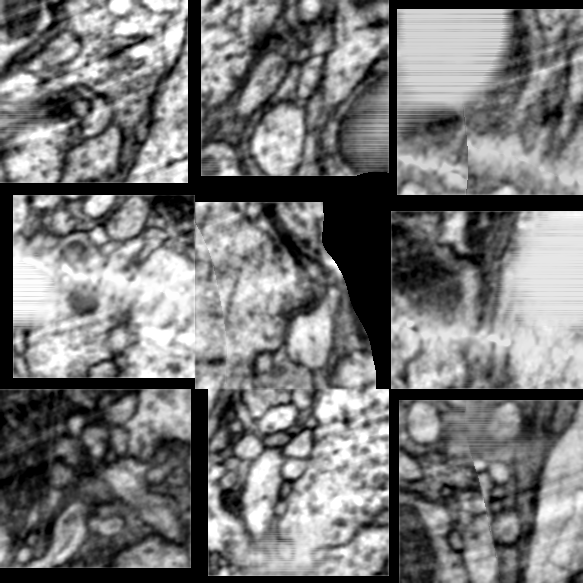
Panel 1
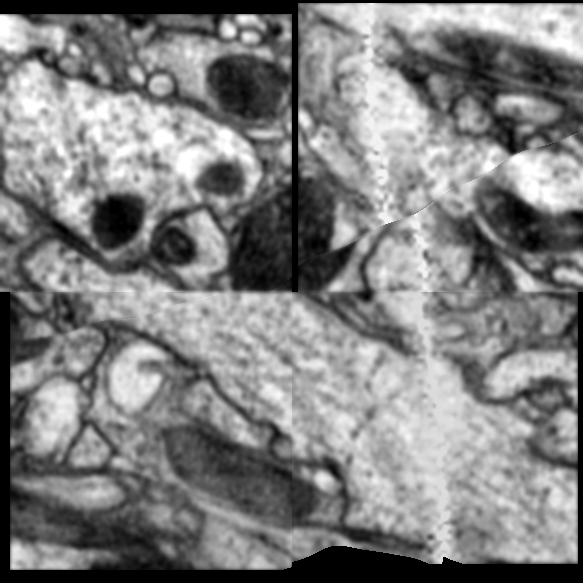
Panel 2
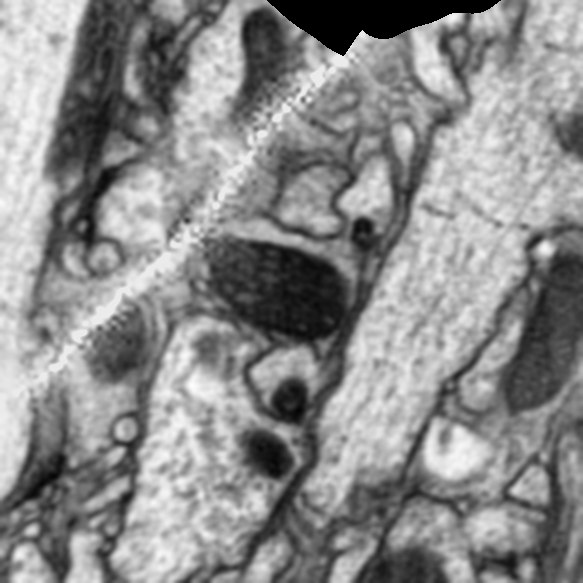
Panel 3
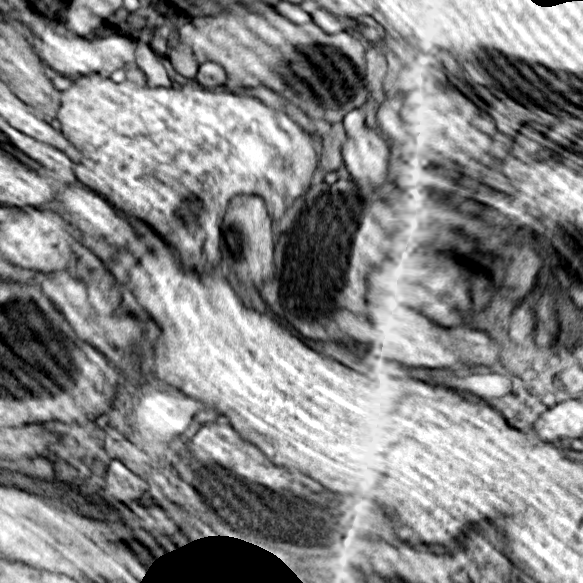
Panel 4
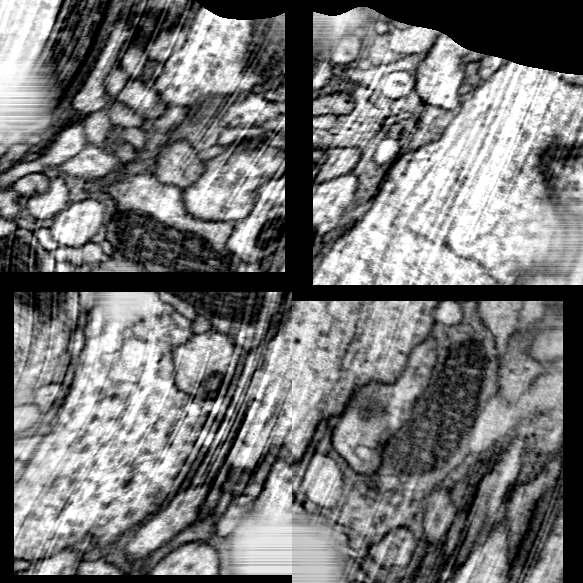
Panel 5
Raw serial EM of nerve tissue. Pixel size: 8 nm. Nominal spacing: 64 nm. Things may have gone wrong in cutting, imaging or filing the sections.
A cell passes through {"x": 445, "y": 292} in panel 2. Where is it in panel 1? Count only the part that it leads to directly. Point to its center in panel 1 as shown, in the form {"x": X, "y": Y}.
{"x": 94, "y": 124}

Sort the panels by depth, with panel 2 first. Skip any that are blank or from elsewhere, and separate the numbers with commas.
2, 3, 4, 5, 1

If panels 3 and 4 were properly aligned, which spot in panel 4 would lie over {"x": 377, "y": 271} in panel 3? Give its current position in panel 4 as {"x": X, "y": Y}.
{"x": 335, "y": 360}

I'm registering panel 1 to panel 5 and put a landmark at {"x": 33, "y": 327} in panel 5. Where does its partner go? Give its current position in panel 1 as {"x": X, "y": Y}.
{"x": 77, "y": 312}

